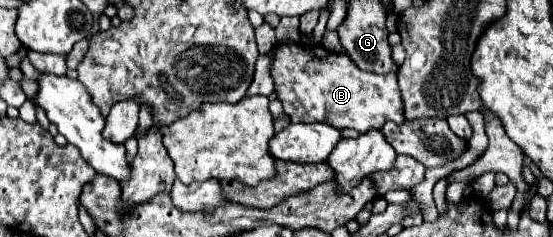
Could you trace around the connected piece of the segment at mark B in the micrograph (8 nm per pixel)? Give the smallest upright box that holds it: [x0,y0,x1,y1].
[270,42,404,134]

